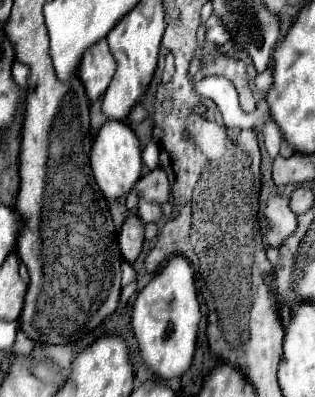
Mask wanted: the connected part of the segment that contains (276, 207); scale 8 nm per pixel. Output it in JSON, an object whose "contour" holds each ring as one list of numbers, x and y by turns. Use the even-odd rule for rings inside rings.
{"contour":[[270,195,266,201,266,239,270,245,278,247,290,233,296,231,296,213,288,207,286,195]]}

